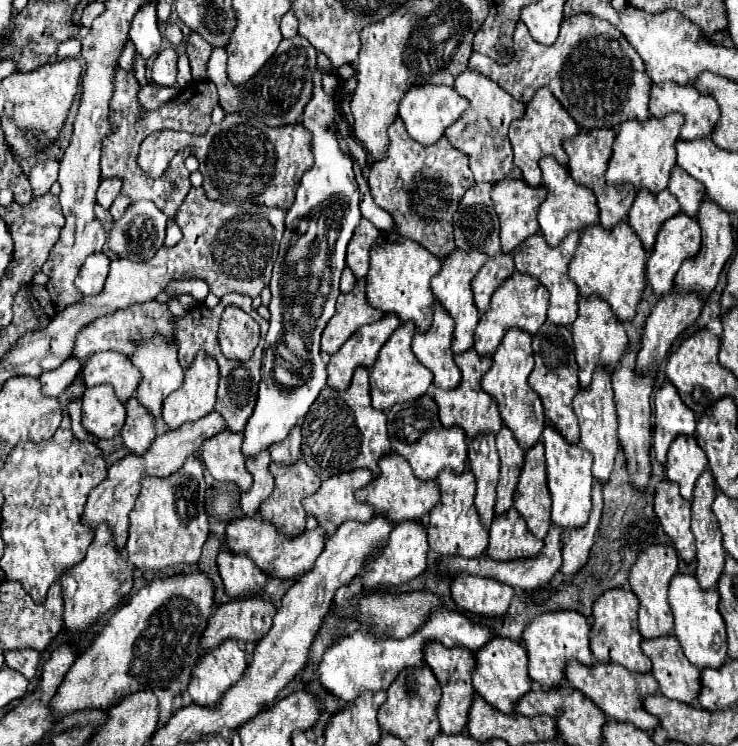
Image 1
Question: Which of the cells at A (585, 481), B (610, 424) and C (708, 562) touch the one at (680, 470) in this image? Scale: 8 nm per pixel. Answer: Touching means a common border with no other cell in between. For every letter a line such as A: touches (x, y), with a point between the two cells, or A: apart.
A: apart
B: apart
C: touches (695, 483)

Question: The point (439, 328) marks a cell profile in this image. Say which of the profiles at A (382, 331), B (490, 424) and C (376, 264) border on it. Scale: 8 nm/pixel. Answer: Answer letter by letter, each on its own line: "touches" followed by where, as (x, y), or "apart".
A: apart
B: touches (460, 377)
C: touches (431, 321)

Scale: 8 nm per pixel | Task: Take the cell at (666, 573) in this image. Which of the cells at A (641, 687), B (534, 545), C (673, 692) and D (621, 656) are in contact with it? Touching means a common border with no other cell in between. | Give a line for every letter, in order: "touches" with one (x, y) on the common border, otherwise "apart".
A: apart
B: apart
C: touches (657, 636)
D: touches (637, 613)

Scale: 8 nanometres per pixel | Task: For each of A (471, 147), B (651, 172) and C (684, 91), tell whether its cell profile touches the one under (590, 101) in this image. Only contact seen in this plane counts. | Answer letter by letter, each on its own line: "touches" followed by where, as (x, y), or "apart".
A: touches (497, 84)
B: touches (632, 120)
C: touches (648, 100)

